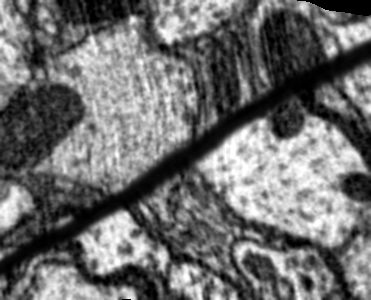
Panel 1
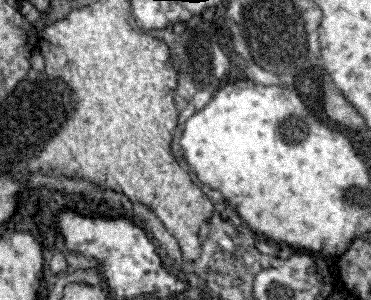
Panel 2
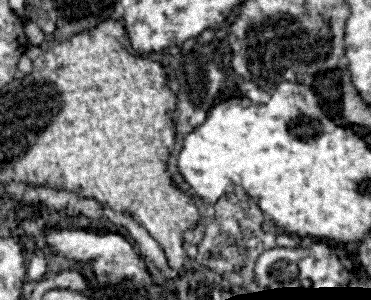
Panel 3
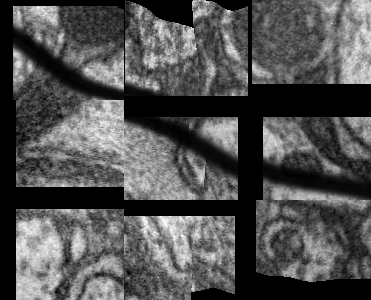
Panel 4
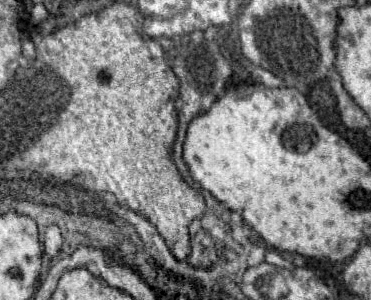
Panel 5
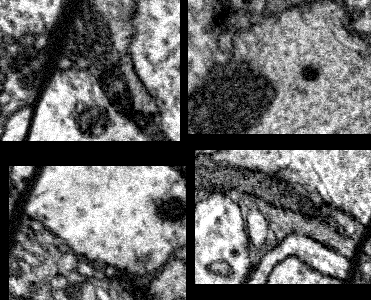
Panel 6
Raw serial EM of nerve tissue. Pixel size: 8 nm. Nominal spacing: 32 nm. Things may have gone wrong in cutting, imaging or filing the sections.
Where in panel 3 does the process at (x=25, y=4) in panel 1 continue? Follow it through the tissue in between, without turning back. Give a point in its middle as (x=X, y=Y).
(x=17, y=3)

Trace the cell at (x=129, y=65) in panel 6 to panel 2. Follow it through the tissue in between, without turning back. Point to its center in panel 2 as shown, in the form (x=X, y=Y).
(x=340, y=111)

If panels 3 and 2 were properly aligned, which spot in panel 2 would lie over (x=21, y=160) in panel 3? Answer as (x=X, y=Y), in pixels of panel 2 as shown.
(x=36, y=155)

